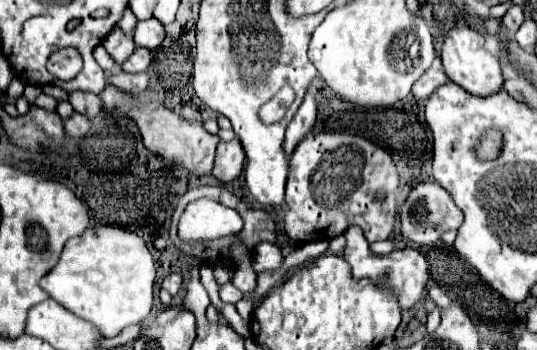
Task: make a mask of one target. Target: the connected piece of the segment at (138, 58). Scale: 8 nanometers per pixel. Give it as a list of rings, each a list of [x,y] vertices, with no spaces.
[[[135,47],[133,55],[121,65],[121,69],[129,73],[137,73],[137,71],[145,71],[149,63],[151,63],[151,51],[145,47]]]

